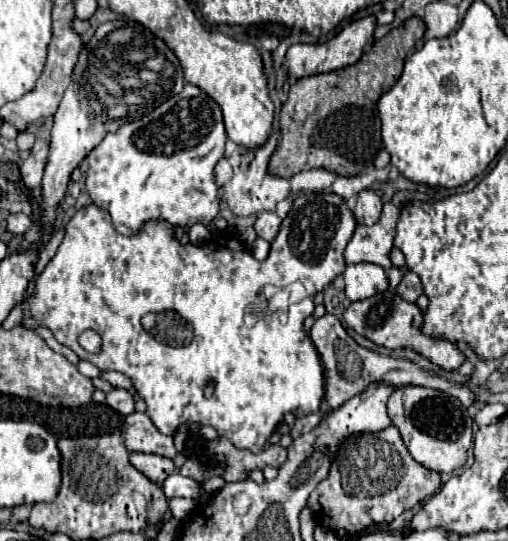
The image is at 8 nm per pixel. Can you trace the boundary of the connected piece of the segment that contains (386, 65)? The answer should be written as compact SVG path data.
M410 17L376 41L358 63L338 71L298 79L290 87L288 101L280 111L282 137L278 149L270 157L268 171L288 179L314 167L324 167L338 175L358 175L372 167L382 149L376 101L394 87L406 55L416 47L416 41L420 41L424 33L426 23L420 17Z

